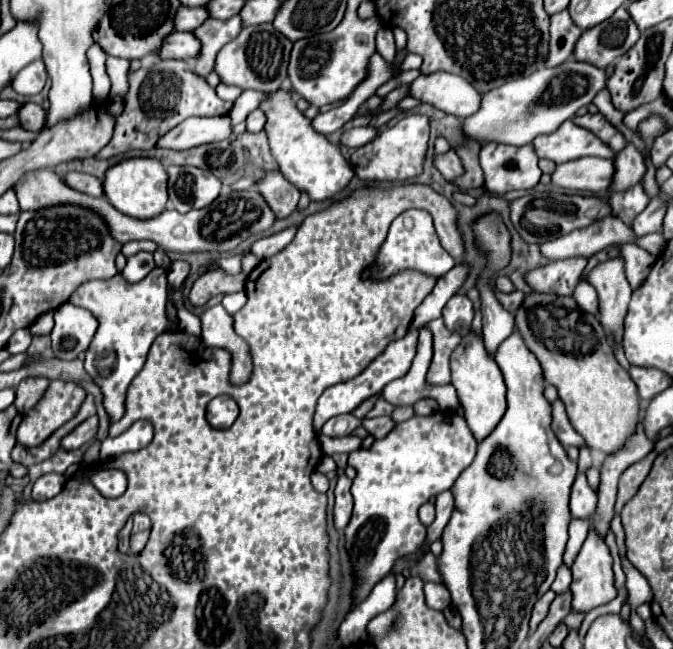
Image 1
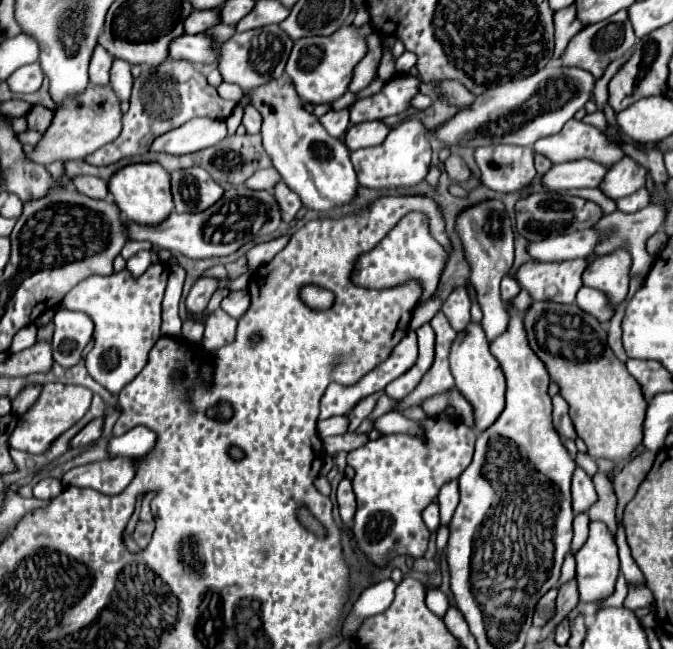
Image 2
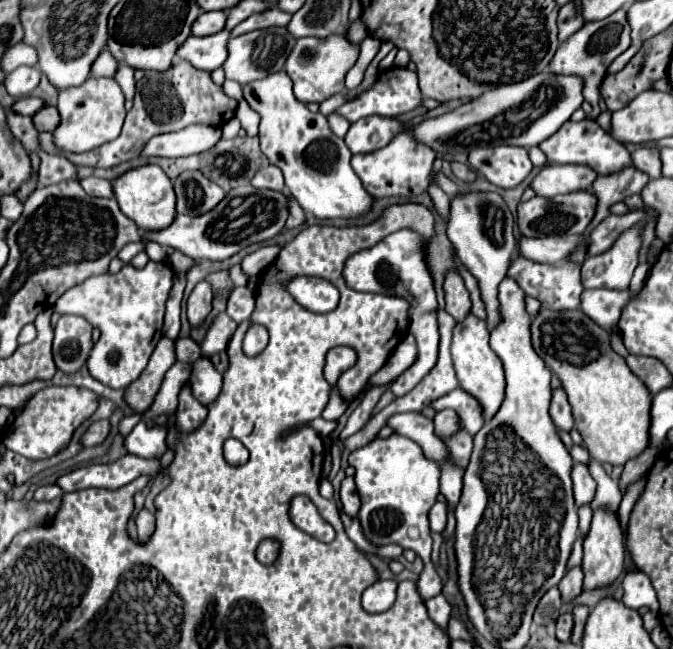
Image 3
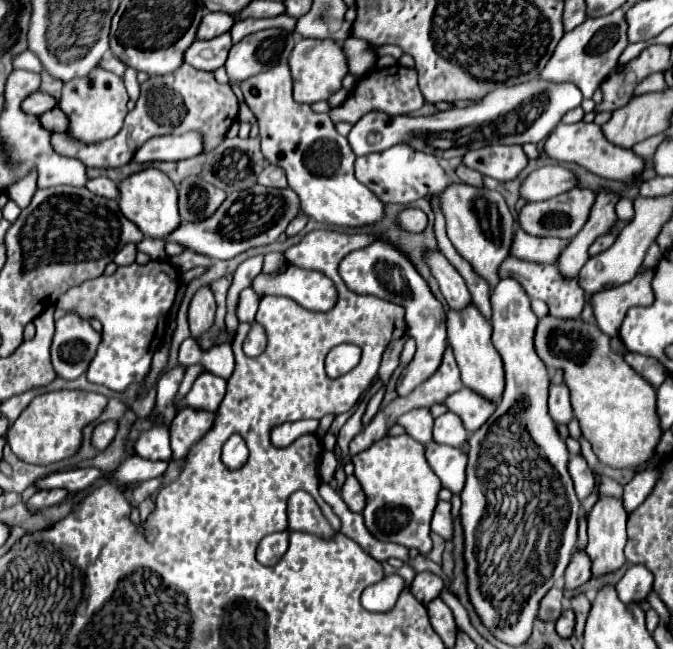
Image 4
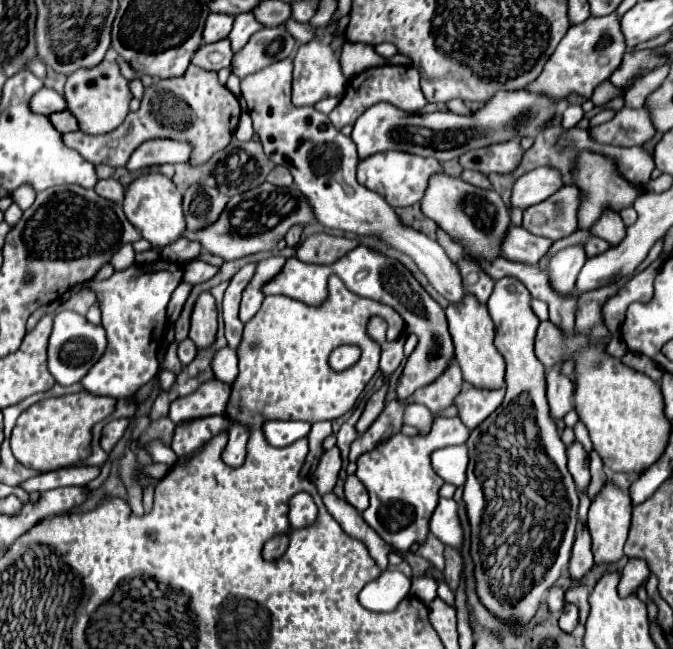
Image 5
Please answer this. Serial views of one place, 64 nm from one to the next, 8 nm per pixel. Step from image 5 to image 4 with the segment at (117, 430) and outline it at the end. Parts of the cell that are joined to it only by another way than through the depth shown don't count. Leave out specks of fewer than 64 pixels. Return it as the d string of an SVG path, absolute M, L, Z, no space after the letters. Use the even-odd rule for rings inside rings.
M106 420L106 422L100 422L100 424L94 428L90 442L92 442L92 446L94 446L96 450L104 450L104 448L112 442L114 434L116 434L116 422L114 422L114 420Z

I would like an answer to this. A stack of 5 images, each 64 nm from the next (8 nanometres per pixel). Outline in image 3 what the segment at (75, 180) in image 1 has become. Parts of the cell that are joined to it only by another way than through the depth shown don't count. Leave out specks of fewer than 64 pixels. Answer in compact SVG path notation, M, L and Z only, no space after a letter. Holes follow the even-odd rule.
M96 176L82 178L80 186L84 188L86 194L92 194L92 196L100 196L100 198L112 198L114 196L112 184L108 180L104 180L104 178L96 178Z

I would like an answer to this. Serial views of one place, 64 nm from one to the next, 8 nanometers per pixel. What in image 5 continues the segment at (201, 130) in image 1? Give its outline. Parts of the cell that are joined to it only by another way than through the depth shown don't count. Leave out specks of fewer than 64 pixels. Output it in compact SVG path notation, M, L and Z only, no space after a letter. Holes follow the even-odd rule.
M172 138L148 140L132 154L126 168L128 170L138 170L138 168L156 166L156 164L186 162L190 158L190 152L192 152L190 142L180 142L180 140L172 140Z

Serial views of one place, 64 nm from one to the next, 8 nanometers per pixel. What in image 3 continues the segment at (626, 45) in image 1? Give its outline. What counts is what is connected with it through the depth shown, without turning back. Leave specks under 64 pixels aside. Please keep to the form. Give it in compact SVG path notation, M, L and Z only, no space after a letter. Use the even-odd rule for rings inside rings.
M618 10L604 20L586 22L576 34L572 34L568 38L568 42L564 42L558 48L548 70L552 70L554 74L576 74L576 76L584 78L584 98L593 107L589 118L595 120L602 112L598 104L600 100L598 86L600 86L608 66L612 64L612 60L616 60L628 46L630 46L630 24L626 20L626 10Z

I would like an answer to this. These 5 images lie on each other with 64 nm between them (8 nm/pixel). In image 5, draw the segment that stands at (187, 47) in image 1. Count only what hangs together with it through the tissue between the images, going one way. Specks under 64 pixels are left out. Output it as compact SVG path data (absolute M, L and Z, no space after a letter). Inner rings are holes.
M222 38L220 42L212 44L200 44L200 50L196 50L196 54L192 56L194 66L214 72L218 72L220 68L228 68L230 60L232 60L232 50L228 38Z

